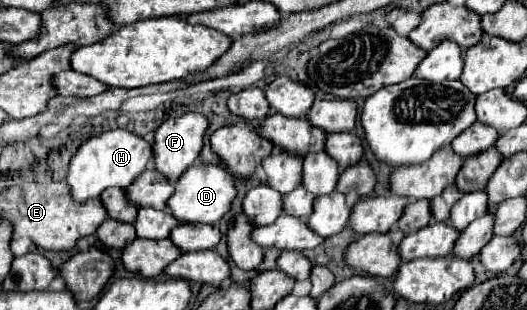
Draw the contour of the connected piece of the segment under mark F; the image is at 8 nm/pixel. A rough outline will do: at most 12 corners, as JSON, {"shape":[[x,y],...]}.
{"shape":[[188,112],[154,130],[154,168],[176,182],[198,158],[206,116]]}

